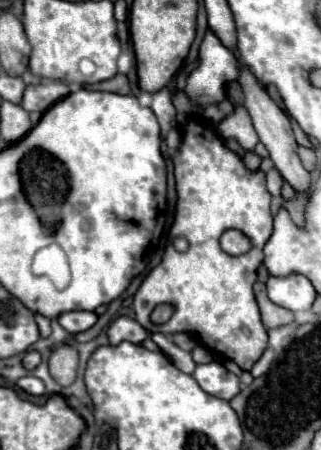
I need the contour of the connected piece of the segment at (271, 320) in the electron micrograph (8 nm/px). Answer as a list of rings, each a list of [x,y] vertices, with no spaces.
[[[257,283],[257,285],[255,285],[255,299],[257,299],[259,311],[261,311],[263,325],[265,325],[267,329],[287,325],[287,323],[291,323],[291,321],[295,319],[289,309],[283,309],[283,307],[279,307],[279,305],[275,305],[275,303],[269,301],[263,283]]]

